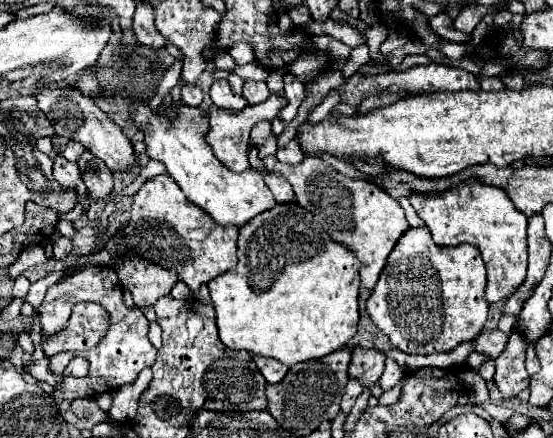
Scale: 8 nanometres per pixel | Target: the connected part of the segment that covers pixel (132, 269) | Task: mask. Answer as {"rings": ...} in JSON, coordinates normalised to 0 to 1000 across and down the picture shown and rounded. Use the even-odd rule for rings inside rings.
{"rings":[[[250,584],[228,589],[221,607],[210,616],[210,626],[217,644],[235,658],[242,694],[250,703],[278,699],[282,685],[304,676],[311,653],[322,644],[318,621],[278,607],[264,594],[253,594]]]}

